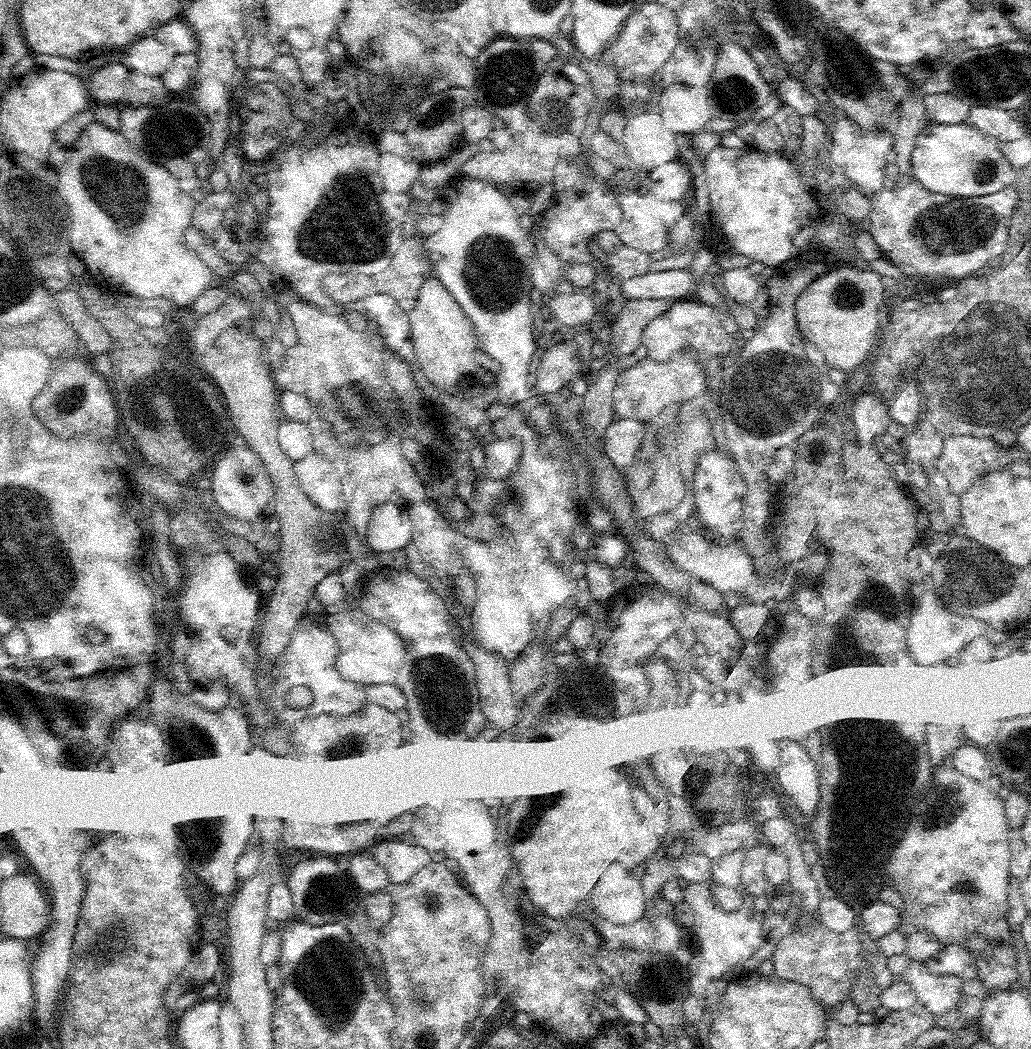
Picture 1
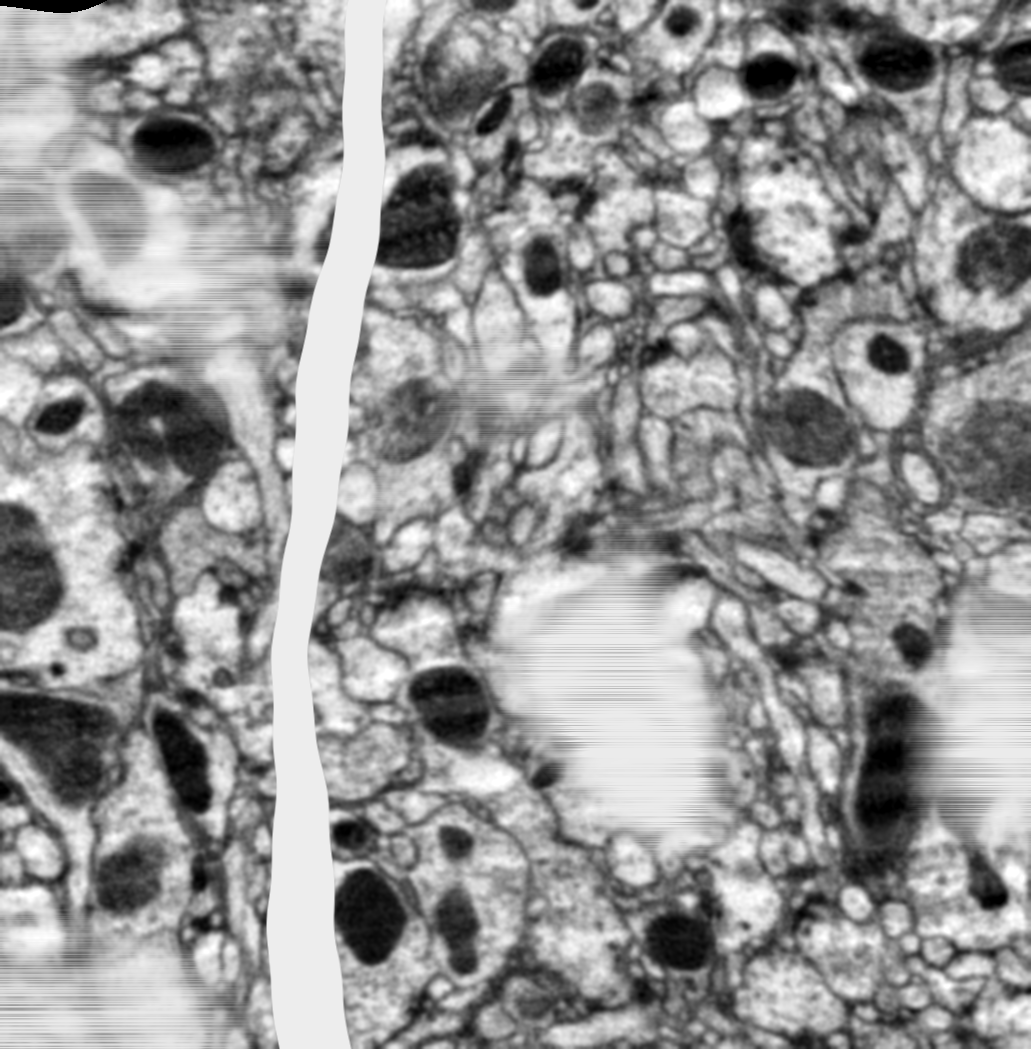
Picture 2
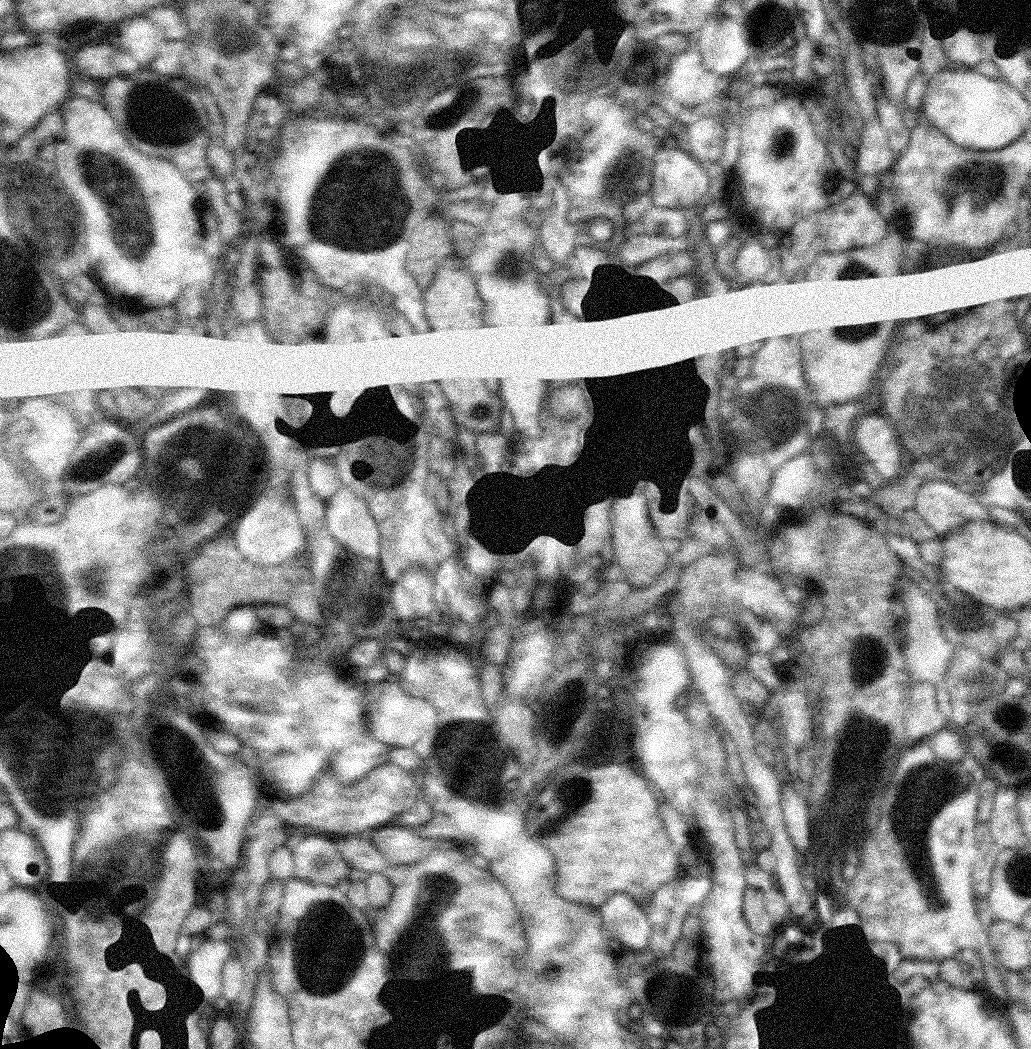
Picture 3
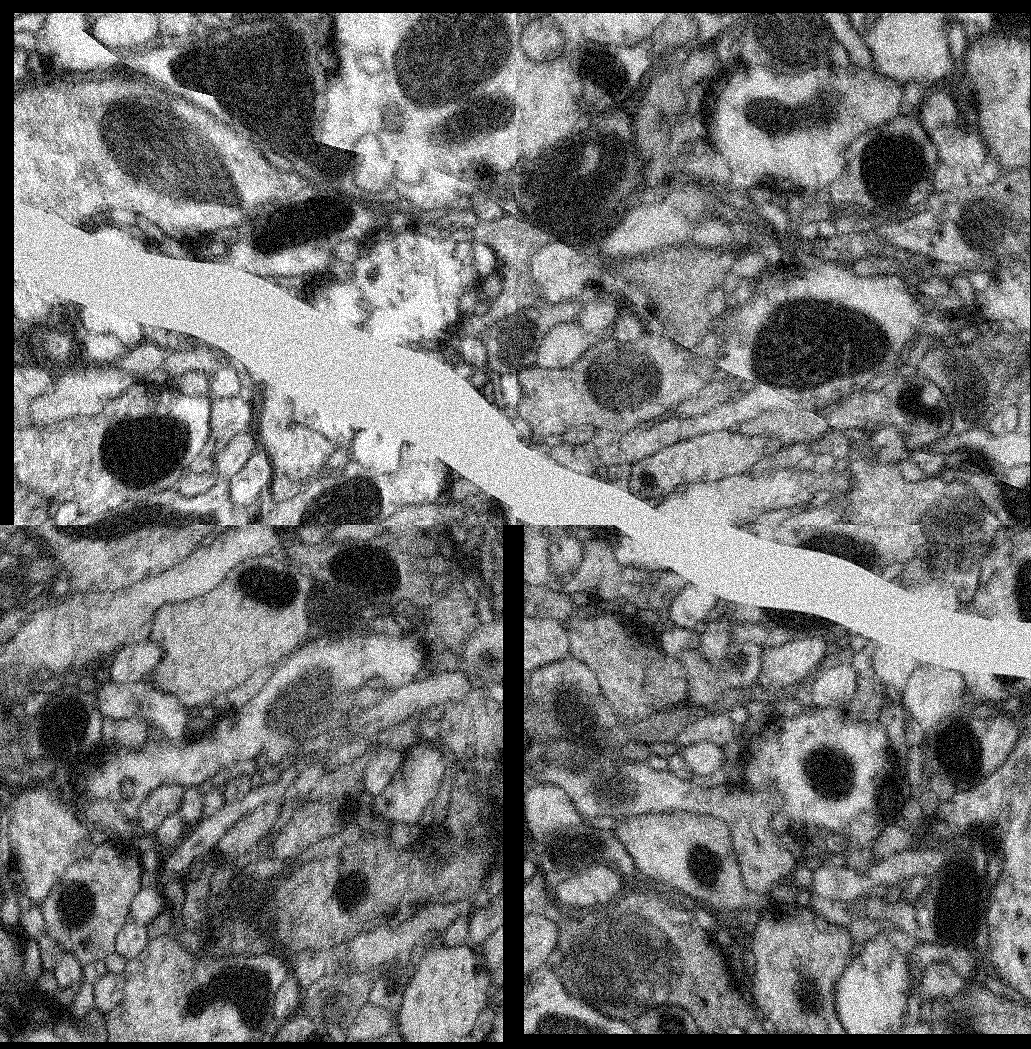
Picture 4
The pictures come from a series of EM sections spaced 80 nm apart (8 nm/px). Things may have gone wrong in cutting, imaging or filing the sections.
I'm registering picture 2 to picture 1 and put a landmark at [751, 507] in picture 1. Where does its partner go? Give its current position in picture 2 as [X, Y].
[791, 519]

